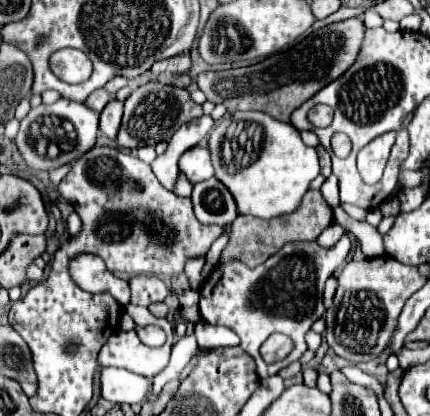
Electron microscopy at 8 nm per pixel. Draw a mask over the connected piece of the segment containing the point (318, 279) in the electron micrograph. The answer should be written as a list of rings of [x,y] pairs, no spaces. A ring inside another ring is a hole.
[[[341,236],[341,240],[331,248],[323,248],[317,242],[289,242],[257,268],[247,268],[239,260],[219,262],[215,272],[211,274],[217,276],[217,282],[211,284],[211,280],[205,280],[203,288],[199,290],[201,316],[209,324],[221,324],[231,328],[241,338],[241,348],[255,358],[259,378],[269,378],[277,374],[281,368],[299,360],[301,354],[307,350],[305,332],[325,312],[323,306],[325,280],[343,264],[349,250],[351,250],[349,236]],[[273,332],[287,334],[295,342],[295,350],[287,356],[287,360],[277,362],[273,366],[265,366],[259,354],[259,346]]]

